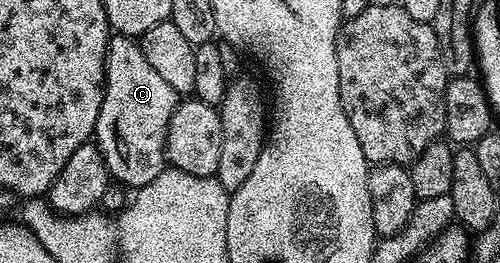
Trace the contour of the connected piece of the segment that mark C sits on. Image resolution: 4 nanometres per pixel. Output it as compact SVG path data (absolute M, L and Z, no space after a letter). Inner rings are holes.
M119 35L109 36L104 64L102 111L98 111L94 144L113 182L137 190L164 172L166 131L177 104L178 94L174 87L165 83L155 73L154 67L146 63L146 55L142 55L139 40Z

